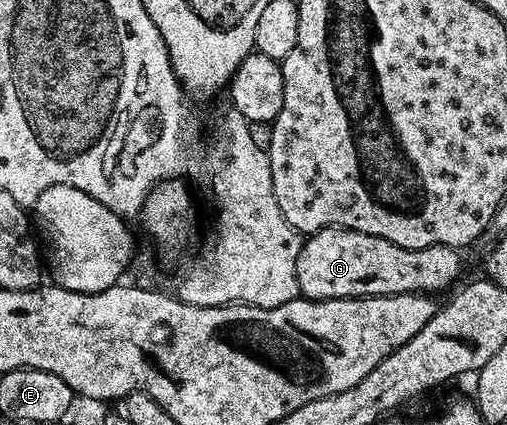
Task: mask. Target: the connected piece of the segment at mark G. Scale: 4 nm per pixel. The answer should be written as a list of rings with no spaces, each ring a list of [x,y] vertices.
[[[330,226],[304,241],[297,256],[297,284],[300,295],[313,300],[372,298],[382,294],[435,296],[458,276],[459,254],[454,246],[410,250],[365,232]]]

